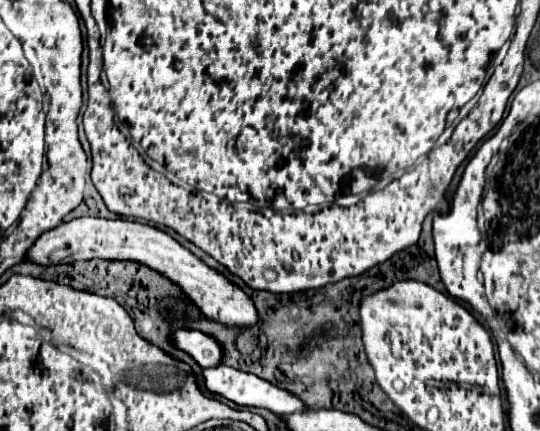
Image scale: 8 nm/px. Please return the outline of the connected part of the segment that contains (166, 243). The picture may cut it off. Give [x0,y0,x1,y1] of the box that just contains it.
[28,217,260,329]

